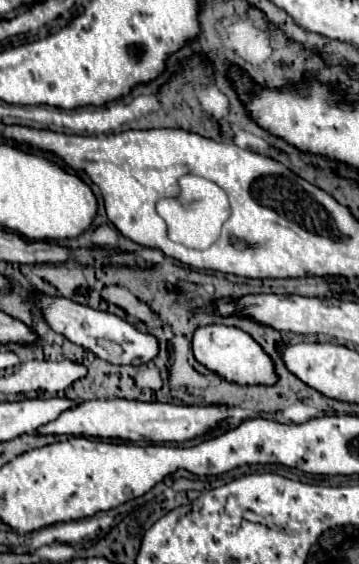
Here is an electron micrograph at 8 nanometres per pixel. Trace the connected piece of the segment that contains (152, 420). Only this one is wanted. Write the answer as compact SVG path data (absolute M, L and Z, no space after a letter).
M83 400L73 408L61 412L55 420L43 424L35 434L71 434L91 438L119 438L131 442L183 442L213 428L227 418L227 408L195 408L161 402L139 400Z

